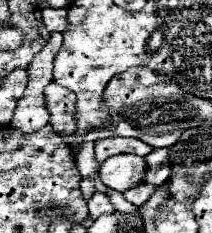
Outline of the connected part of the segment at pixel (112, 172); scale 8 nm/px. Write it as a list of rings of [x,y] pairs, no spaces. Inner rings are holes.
[[[117,154],[103,162],[99,170],[101,182],[117,192],[125,192],[145,182],[147,162],[137,154]]]

